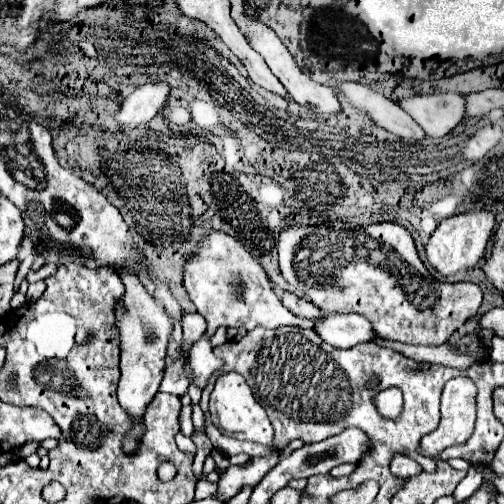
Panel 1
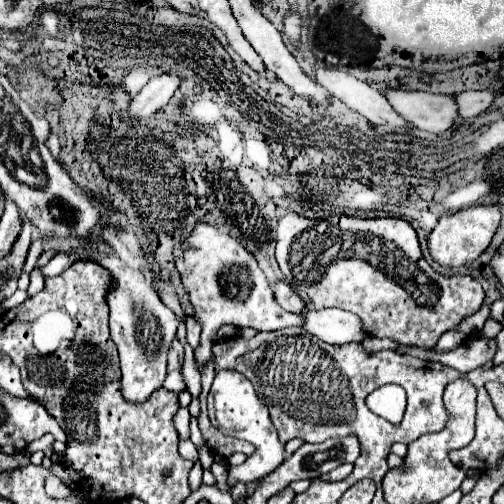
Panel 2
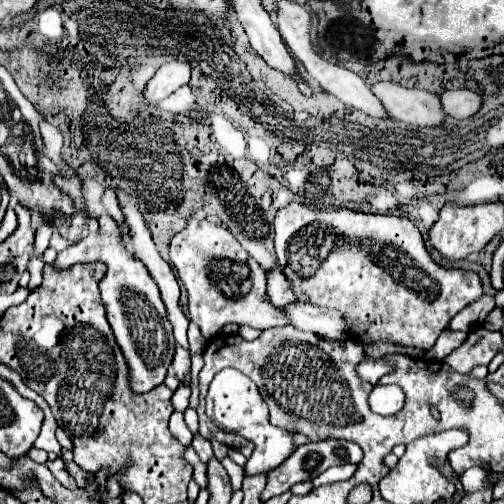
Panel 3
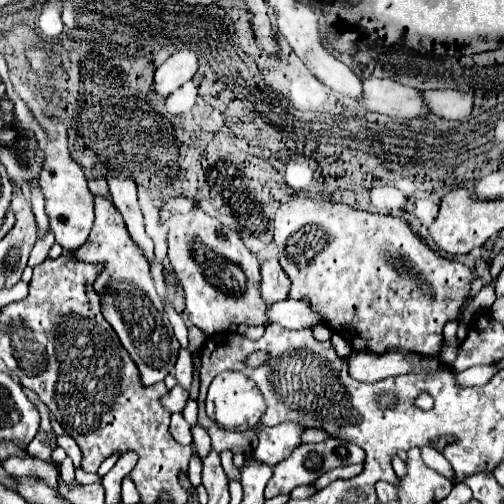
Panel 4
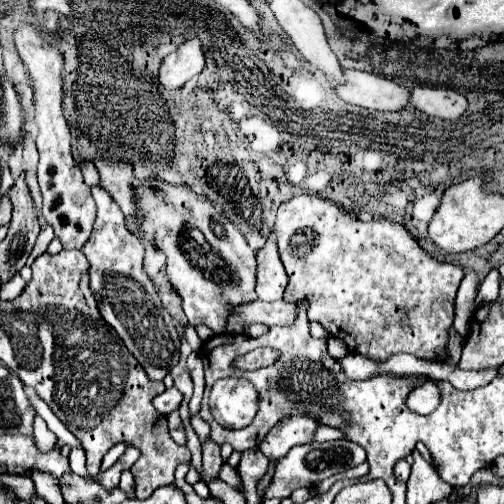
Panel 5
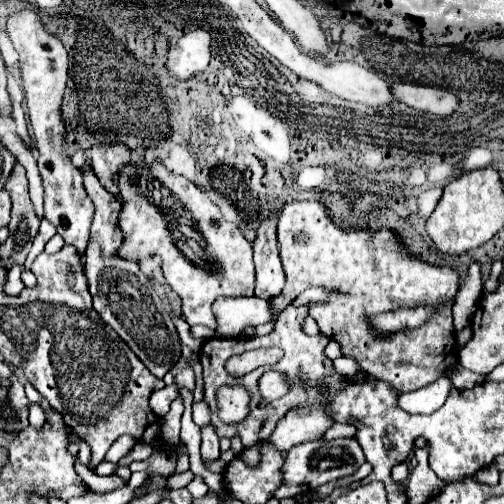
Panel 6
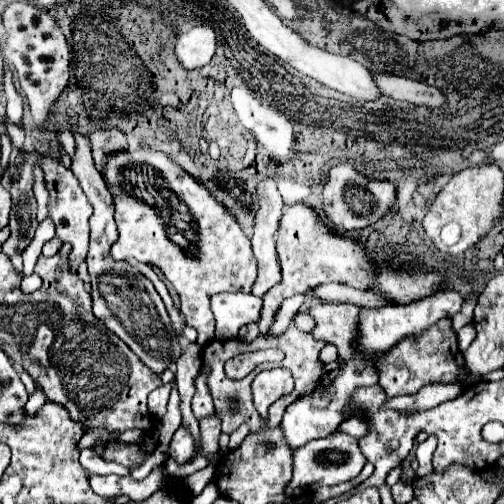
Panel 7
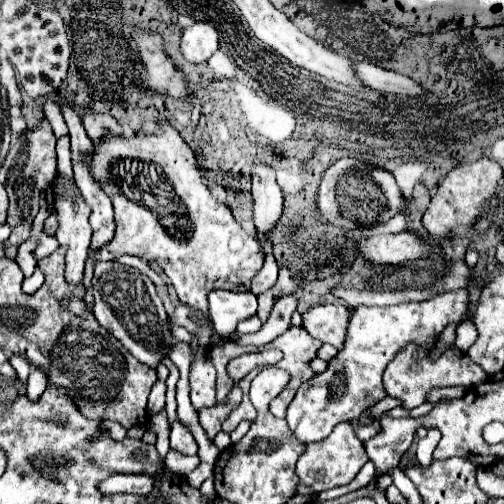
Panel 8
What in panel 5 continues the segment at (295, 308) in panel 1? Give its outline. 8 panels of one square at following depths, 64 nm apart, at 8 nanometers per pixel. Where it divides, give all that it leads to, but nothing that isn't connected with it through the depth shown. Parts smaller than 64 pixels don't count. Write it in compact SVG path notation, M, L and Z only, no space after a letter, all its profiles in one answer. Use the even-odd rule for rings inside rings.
M266 236L266 244L256 252L256 262L258 262L258 272L256 272L258 298L266 300L266 302L280 300L282 292L288 284L288 276L284 272L274 236Z

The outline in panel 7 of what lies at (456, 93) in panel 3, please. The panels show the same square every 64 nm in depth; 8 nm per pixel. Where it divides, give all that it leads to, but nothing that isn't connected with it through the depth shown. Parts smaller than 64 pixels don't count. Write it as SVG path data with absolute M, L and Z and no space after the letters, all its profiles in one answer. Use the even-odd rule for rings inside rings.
M372 72L372 78L376 80L376 86L382 90L382 94L392 96L394 100L404 100L415 106L431 108L441 107L446 103L444 94L438 88L426 86L412 78L384 72Z

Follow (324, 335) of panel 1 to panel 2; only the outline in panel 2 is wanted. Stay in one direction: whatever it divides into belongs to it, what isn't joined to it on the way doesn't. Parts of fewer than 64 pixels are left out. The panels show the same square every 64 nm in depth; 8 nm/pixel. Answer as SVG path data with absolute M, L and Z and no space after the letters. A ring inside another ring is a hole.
M306 308L300 316L304 316L302 328L328 344L362 342L366 336L362 332L360 318L340 308Z

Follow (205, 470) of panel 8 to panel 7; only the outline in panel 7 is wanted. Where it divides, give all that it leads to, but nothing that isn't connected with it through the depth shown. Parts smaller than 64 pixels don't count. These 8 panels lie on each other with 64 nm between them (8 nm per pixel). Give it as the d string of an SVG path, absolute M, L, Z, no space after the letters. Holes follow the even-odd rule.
M206 466L204 470L198 470L198 472L194 472L192 476L188 476L186 478L186 488L196 496L196 494L200 494L202 490L204 490L204 486L212 480L212 476L214 476L214 468L212 466Z

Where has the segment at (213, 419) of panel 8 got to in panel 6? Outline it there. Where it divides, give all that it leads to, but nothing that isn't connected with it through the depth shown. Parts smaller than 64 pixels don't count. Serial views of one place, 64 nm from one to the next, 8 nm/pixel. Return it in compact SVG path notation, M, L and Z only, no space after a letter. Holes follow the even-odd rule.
M206 424L202 430L202 458L204 460L218 460L220 458L220 444L216 436L216 428Z

